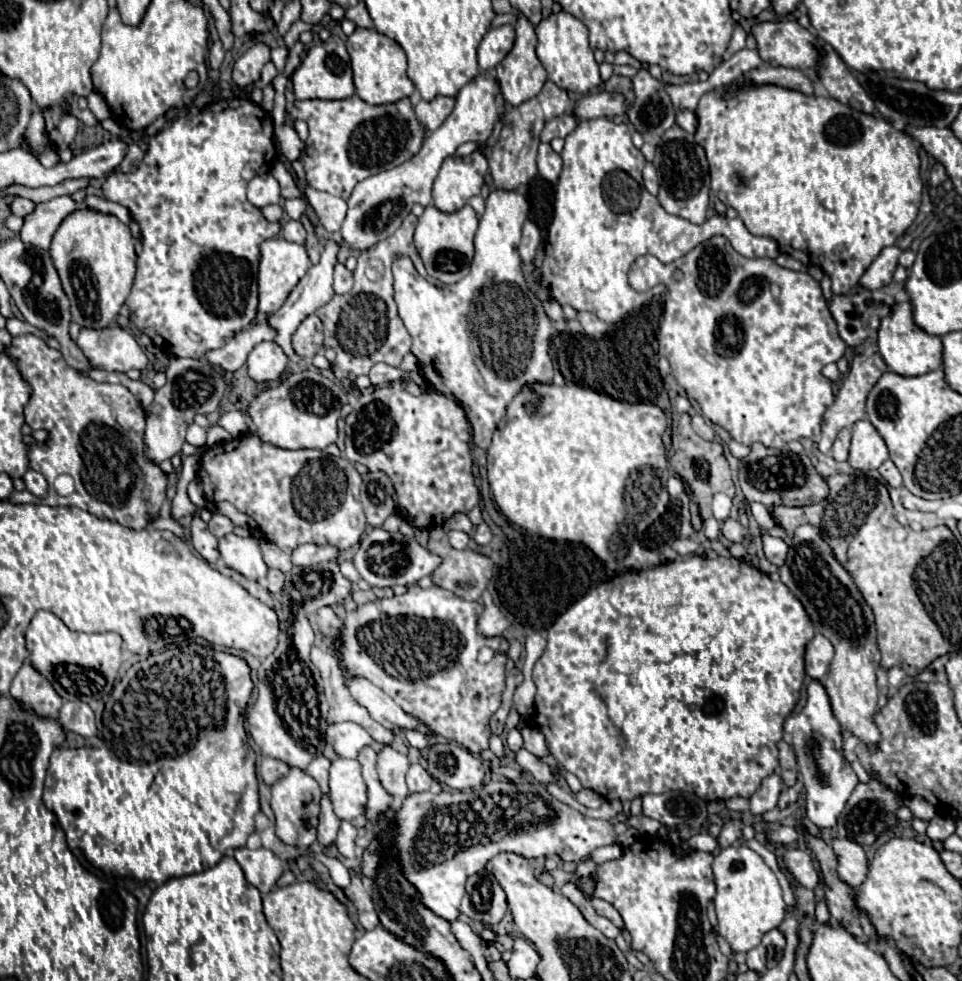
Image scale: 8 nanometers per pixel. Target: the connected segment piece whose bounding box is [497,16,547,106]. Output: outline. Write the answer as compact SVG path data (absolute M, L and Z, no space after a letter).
M519 16L517 24L517 40L513 50L509 52L509 56L505 56L505 60L497 66L497 84L501 88L501 96L509 106L521 106L523 102L531 100L533 96L537 96L547 80L547 72L541 66L535 48L537 48L537 36L535 36L535 28L533 24L529 24L529 20L525 20L525 16Z

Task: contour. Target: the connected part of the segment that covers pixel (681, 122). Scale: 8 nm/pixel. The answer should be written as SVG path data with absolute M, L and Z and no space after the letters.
M677 110L675 122L689 134L695 134L695 130L697 130L697 116L693 110Z

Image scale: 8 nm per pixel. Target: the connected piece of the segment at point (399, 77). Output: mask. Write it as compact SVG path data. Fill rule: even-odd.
M355 28L355 32L347 38L347 52L351 56L351 68L353 68L353 82L355 82L355 94L365 100L367 104L379 106L379 104L393 104L401 98L409 98L415 88L413 82L407 78L407 60L403 48L389 40L387 36L379 34L373 28Z

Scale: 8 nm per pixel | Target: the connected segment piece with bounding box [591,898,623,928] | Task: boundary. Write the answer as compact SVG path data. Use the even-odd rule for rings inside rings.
M591 898L591 904L593 904L593 908L595 908L595 912L597 912L599 916L609 918L609 920L611 920L611 922L615 922L619 928L623 928L623 920L621 920L619 912L617 912L609 902L599 900L599 898Z

